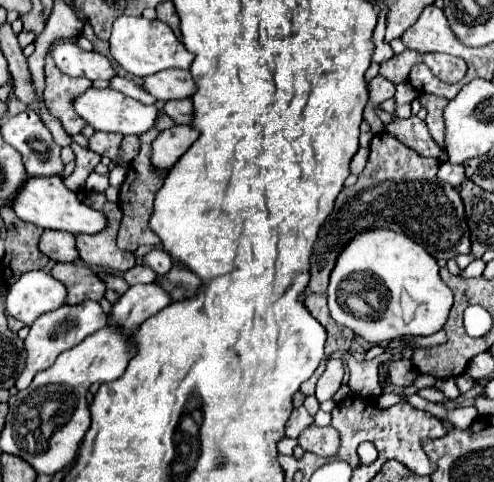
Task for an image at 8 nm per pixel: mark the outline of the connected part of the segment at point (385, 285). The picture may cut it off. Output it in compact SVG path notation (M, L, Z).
M392 230L362 232L342 250L330 276L328 308L332 318L354 330L356 336L370 344L386 344L404 336L430 336L444 328L454 304L452 290L442 282L436 260L408 236Z

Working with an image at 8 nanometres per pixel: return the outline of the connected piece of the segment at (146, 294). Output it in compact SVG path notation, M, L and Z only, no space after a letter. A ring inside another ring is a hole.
M134 284L114 306L112 316L108 318L110 324L120 324L126 330L138 328L146 318L154 316L162 308L172 302L168 292L162 286L152 284Z

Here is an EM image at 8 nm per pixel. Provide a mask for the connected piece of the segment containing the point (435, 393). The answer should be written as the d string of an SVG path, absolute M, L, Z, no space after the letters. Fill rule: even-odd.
M424 388L424 390L420 390L418 394L420 394L422 398L426 398L426 400L436 402L436 404L444 404L444 402L448 402L448 398L446 398L440 390L436 390L436 388Z

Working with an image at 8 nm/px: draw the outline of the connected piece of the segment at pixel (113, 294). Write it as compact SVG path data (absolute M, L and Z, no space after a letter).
M98 274L98 276L106 284L106 300L110 304L114 304L130 288L130 284L120 276L114 276L114 274Z

